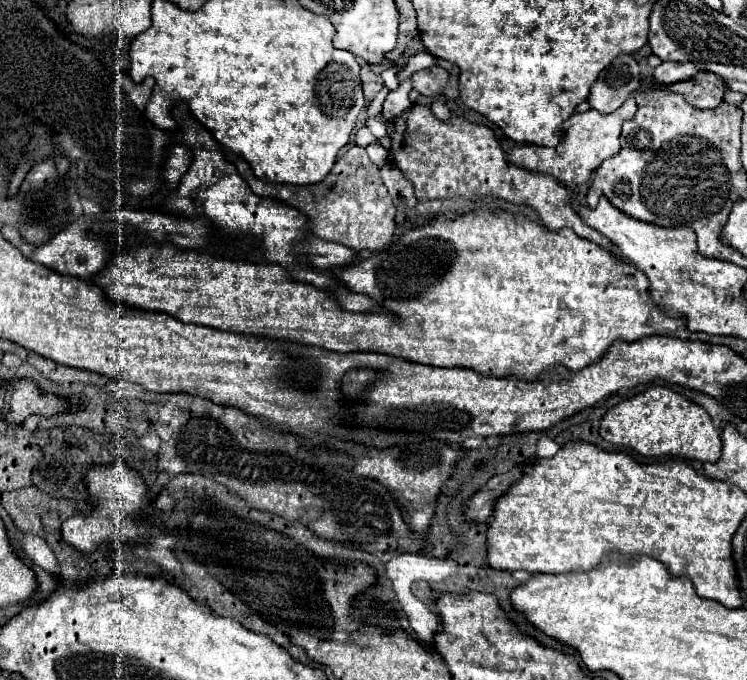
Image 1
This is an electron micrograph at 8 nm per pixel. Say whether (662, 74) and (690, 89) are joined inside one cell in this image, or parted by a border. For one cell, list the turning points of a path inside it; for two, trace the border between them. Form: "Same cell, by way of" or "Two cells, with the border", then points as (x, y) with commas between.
Two cells, with the border (655, 85), (667, 86), (668, 84), (678, 83), (679, 81), (686, 81), (687, 79), (692, 79), (698, 73), (699, 69)

